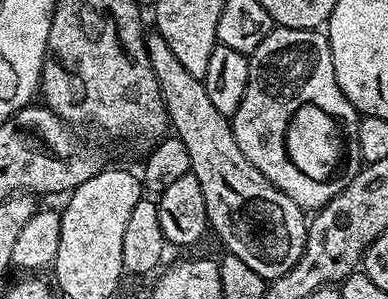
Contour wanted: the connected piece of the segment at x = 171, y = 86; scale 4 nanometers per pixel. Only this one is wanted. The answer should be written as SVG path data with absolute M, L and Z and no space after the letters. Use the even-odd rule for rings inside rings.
M156 31L146 34L146 50L148 59L152 63L152 71L156 75L156 83L160 87L160 95L164 99L166 113L170 116L169 128L188 147L188 159L190 160L190 172L196 175L200 182L200 191L204 191L204 207L206 208L206 220L212 233L222 240L225 252L231 257L241 259L256 271L267 283L275 281L280 275L292 271L304 255L304 243L306 242L307 214L284 191L280 191L240 151L240 143L236 143L236 135L231 118L220 115L208 99L205 80L190 72L172 55L172 47L164 43L164 35Z

